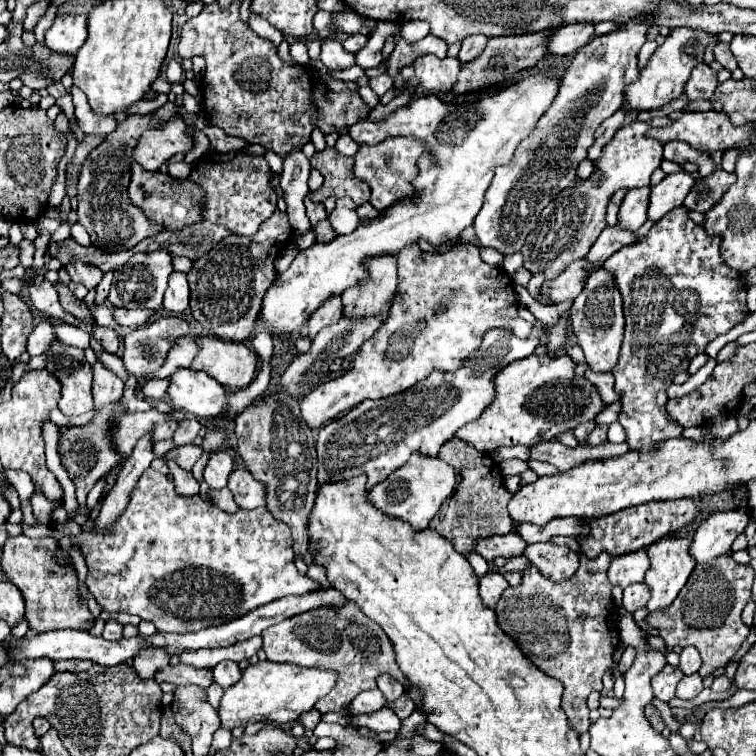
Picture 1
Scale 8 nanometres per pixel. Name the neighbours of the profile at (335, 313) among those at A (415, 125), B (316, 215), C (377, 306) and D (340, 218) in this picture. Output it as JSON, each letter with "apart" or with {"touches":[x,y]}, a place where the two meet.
{"A":{"touches":[321,305]},"B":"apart","C":{"touches":[342,304]},"D":"apart"}

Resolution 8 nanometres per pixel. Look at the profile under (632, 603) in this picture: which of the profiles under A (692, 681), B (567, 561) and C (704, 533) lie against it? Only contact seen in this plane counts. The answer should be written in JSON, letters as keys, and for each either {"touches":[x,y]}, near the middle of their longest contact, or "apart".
{"A":"apart","B":"apart","C":"apart"}

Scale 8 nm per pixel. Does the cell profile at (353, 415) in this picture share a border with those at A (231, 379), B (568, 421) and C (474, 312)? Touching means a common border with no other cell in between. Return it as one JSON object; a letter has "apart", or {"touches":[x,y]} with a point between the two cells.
{"A":"apart","B":{"touches":[494,389]},"C":{"touches":[420,380]}}

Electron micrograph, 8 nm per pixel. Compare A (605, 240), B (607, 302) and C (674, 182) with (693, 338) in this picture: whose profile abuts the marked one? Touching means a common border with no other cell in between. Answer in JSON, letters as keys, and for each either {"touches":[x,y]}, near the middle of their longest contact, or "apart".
{"A":{"touches":[617,250]},"B":{"touches":[622,311]},"C":{"touches":[668,211]}}

